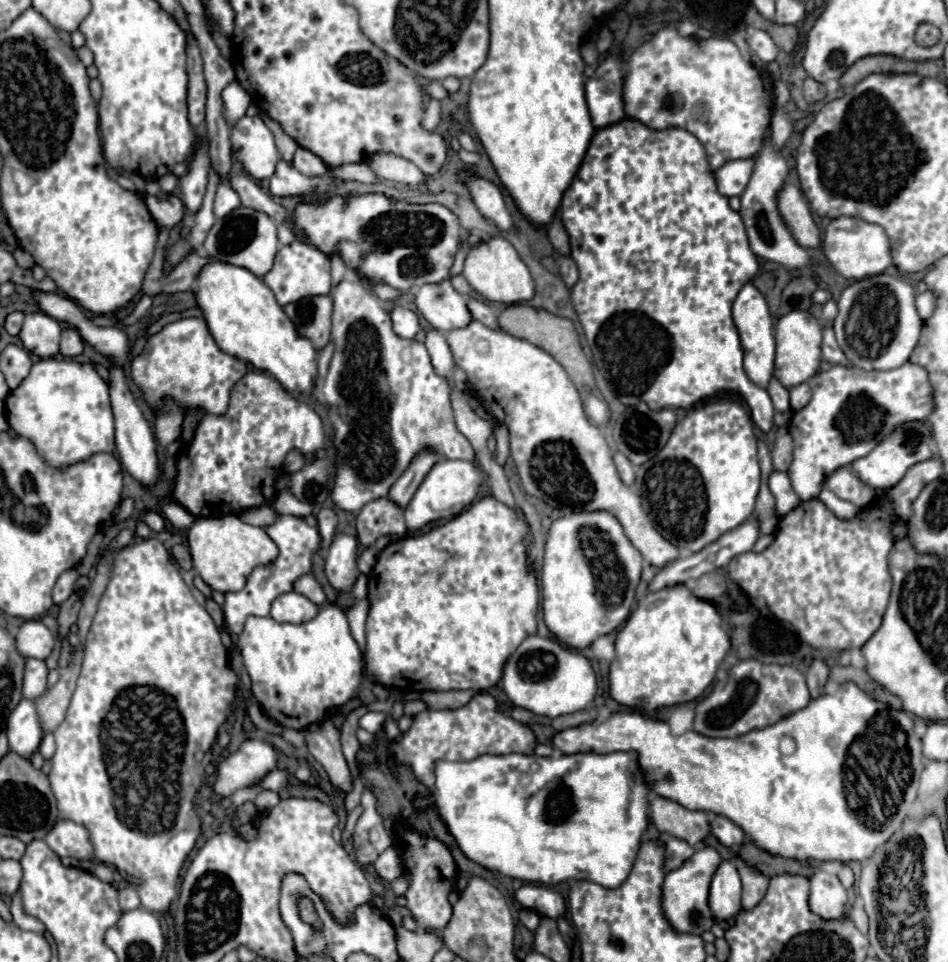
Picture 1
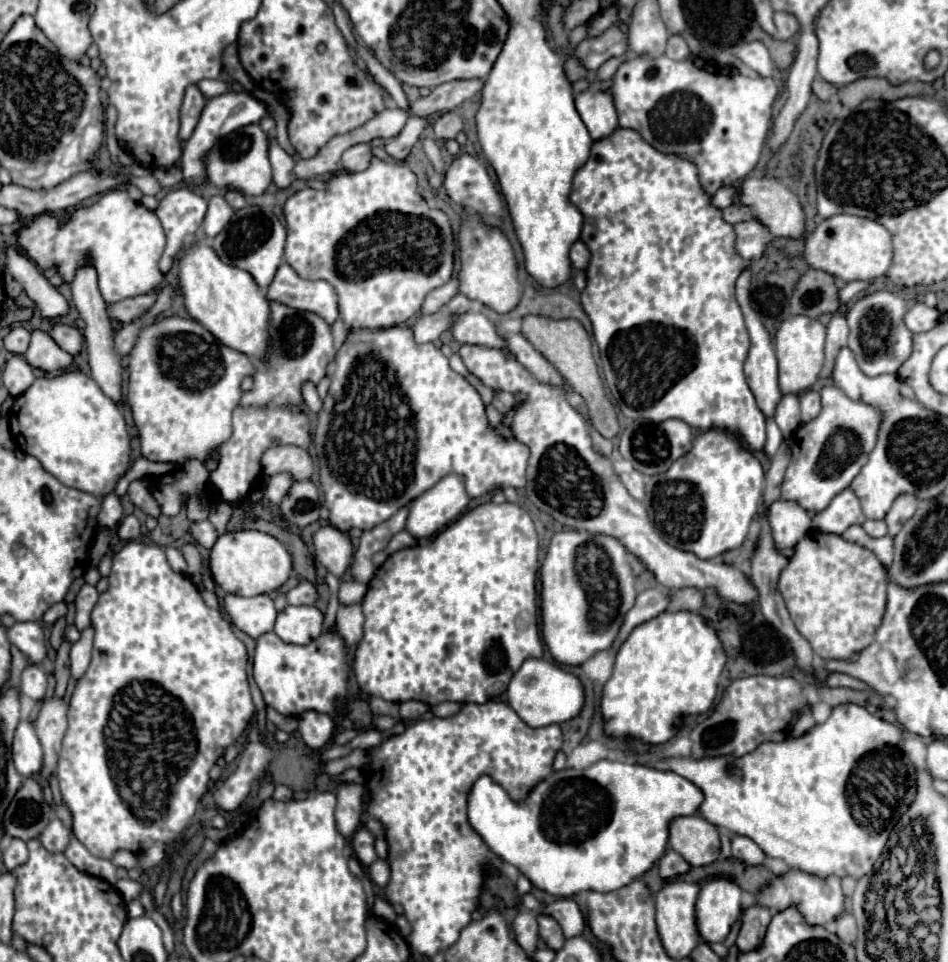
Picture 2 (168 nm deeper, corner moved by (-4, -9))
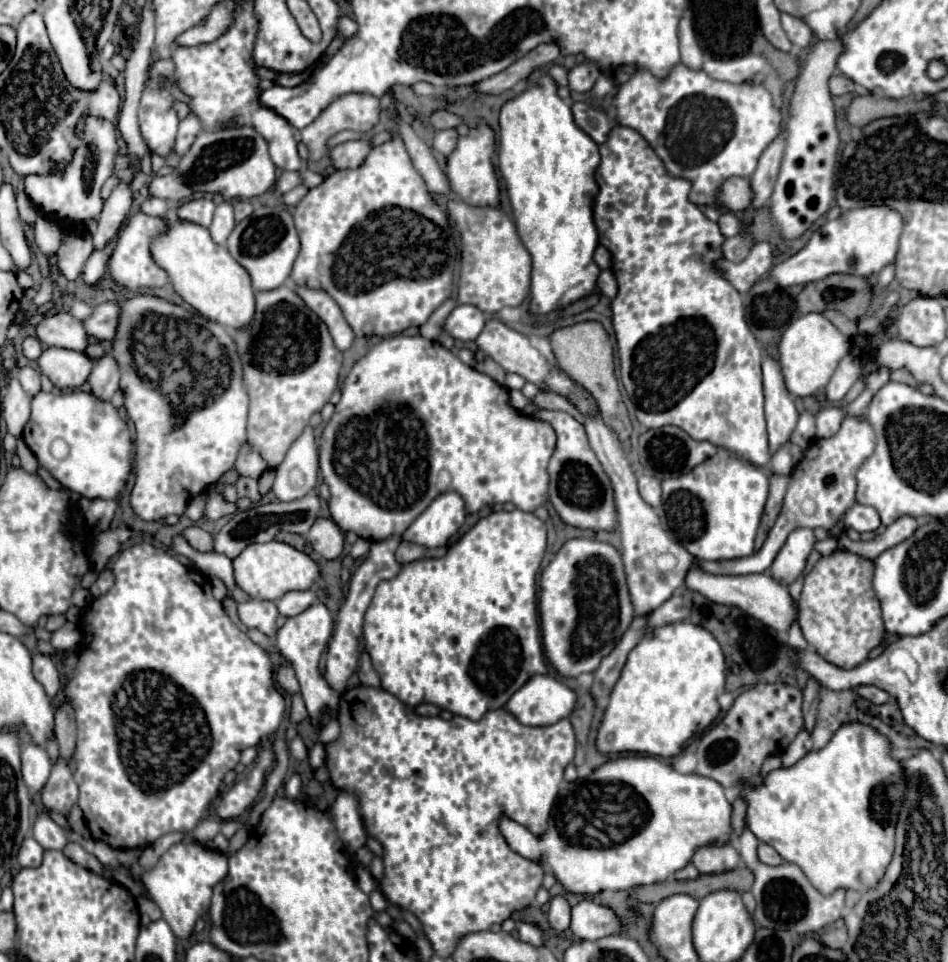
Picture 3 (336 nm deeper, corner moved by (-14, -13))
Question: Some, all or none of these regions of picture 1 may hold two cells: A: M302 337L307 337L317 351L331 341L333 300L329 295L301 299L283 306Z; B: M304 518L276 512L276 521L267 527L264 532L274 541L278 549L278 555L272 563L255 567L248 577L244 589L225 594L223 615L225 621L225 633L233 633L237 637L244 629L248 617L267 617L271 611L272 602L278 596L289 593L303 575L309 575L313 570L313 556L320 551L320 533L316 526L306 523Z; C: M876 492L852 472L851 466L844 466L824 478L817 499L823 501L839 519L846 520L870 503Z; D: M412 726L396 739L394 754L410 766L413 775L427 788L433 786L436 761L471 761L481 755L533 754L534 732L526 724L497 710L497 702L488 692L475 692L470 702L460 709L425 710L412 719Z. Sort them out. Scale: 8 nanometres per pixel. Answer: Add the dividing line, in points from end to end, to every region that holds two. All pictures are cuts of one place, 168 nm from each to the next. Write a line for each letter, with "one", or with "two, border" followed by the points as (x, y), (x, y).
A: one
B: one
C: two, border (823, 486), (825, 485), (837, 496), (852, 502), (859, 508)
D: one

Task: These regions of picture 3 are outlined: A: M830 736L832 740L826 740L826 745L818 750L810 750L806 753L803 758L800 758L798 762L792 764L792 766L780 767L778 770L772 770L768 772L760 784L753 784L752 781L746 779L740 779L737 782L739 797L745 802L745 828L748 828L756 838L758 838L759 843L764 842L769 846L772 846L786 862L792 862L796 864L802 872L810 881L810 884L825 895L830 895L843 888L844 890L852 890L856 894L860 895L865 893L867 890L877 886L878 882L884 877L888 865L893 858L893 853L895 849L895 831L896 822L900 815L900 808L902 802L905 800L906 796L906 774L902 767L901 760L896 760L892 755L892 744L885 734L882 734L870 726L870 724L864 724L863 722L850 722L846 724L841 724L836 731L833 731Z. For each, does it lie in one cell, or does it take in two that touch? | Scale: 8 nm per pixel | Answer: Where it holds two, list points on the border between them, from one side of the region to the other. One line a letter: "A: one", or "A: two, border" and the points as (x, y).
A: one

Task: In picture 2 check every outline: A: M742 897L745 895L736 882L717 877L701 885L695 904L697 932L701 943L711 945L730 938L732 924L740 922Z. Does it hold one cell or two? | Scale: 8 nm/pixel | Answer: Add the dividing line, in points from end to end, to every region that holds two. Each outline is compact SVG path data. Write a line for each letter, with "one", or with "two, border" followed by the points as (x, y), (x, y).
A: one

